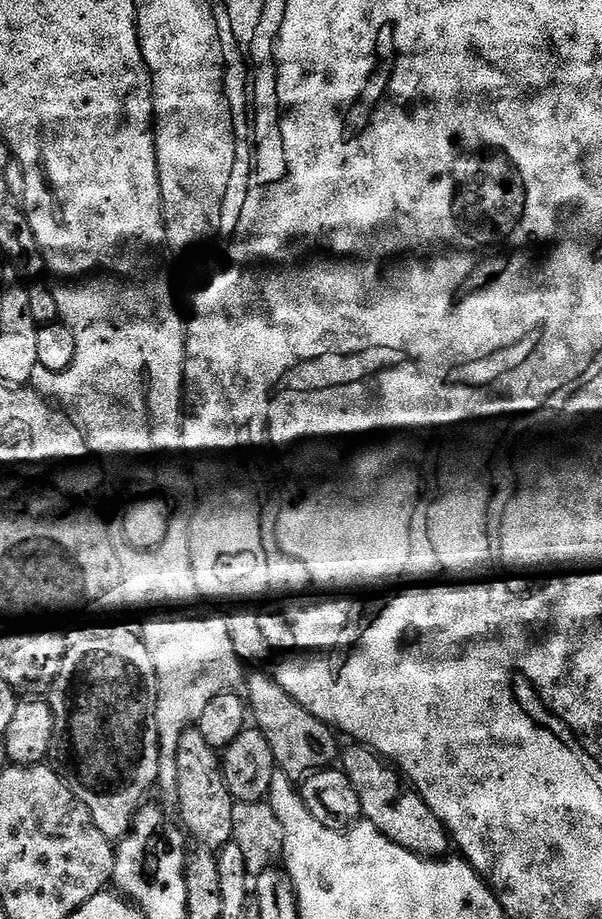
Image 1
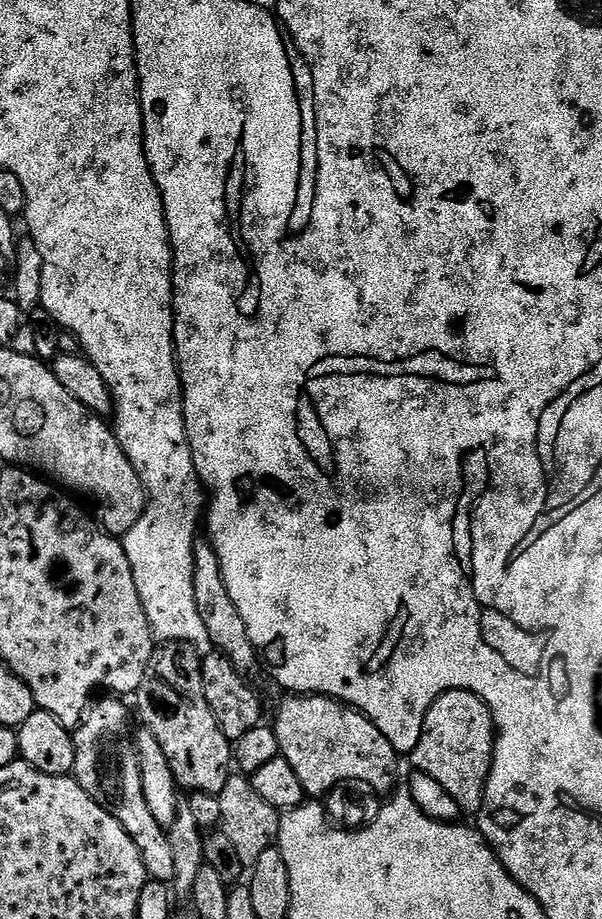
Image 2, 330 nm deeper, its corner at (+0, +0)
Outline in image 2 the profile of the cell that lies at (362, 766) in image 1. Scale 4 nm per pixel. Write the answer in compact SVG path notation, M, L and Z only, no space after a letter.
M288 694L283 698L274 721L280 756L294 766L309 797L327 797L339 784L354 780L366 782L378 794L391 793L397 787L398 753L363 712L330 696Z

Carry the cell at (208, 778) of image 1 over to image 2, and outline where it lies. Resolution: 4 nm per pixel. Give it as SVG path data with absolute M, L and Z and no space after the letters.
M183 640L161 643L153 651L150 662L146 666L146 678L142 678L142 686L135 692L134 701L136 700L136 708L144 719L143 727L150 729L154 738L158 738L158 746L162 746L162 754L166 754L166 762L170 762L170 770L174 774L177 785L189 793L218 794L234 772L234 744L226 738L226 734L222 734L210 710L210 702L206 702L206 690L202 690L200 669L202 656L201 653L196 653L196 647L195 643Z

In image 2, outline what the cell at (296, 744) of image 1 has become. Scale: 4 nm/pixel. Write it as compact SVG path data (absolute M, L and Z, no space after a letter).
M197 543L194 554L194 603L198 606L198 614L202 618L202 626L206 636L212 639L211 647L223 656L230 658L238 671L252 674L258 665L256 648L250 642L246 622L242 622L242 614L238 614L238 606L230 598L230 590L226 590L226 582L222 578L222 562L218 562L218 554L211 543Z

